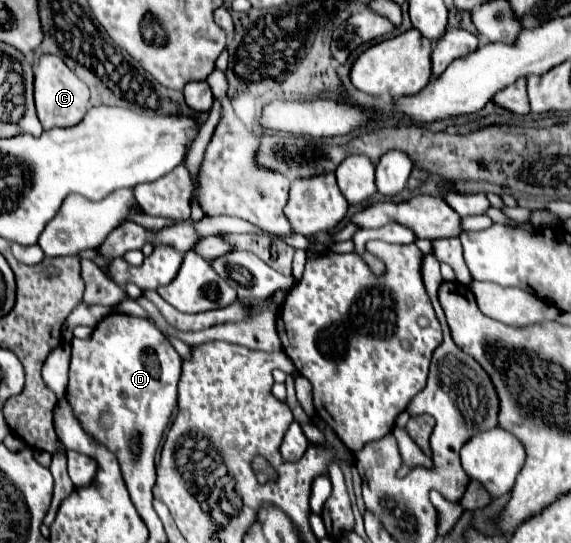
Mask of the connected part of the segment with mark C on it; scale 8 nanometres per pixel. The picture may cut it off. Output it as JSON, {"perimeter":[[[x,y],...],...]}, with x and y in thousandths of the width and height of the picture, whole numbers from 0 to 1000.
{"perimeter":[[[75,99],[68,107],[68,118],[58,125],[61,136],[61,195],[65,195],[65,214],[75,228],[75,239],[89,239],[96,232],[103,236],[121,236],[142,217],[149,217],[152,199],[156,199],[156,162],[114,122],[107,107],[96,99]]]}

